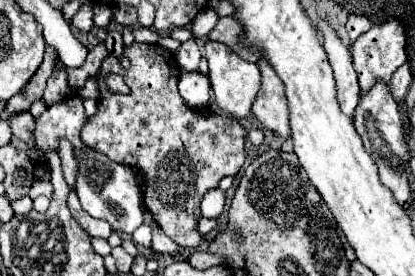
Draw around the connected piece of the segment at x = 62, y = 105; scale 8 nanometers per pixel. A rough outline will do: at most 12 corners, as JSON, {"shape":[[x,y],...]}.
{"shape":[[71,96],[35,120],[35,148],[55,150],[59,138],[75,148],[87,116]]}

